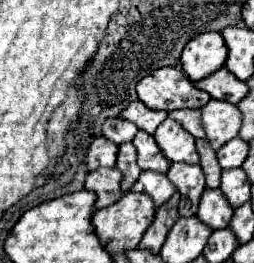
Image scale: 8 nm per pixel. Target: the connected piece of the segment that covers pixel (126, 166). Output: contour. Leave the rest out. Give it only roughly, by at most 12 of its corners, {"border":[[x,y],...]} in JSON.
{"border":[[132,143],[118,147],[116,169],[122,191],[130,191],[140,175]]}

